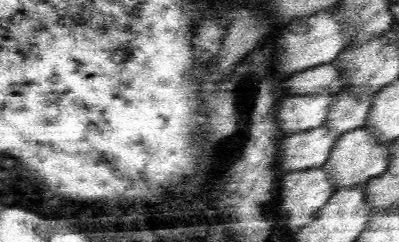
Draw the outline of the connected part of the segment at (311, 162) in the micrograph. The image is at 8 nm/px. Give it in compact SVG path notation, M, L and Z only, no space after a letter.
M324 126L285 136L279 150L282 171L299 172L322 167L339 136Z

